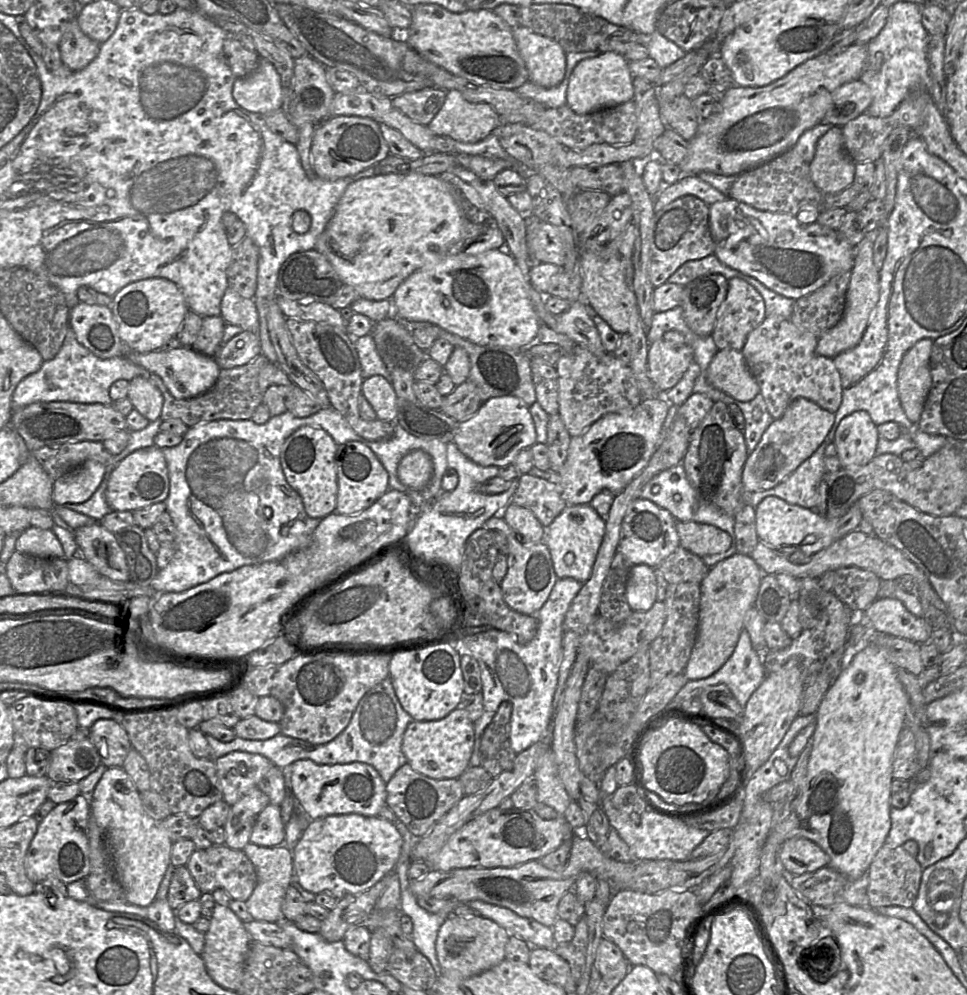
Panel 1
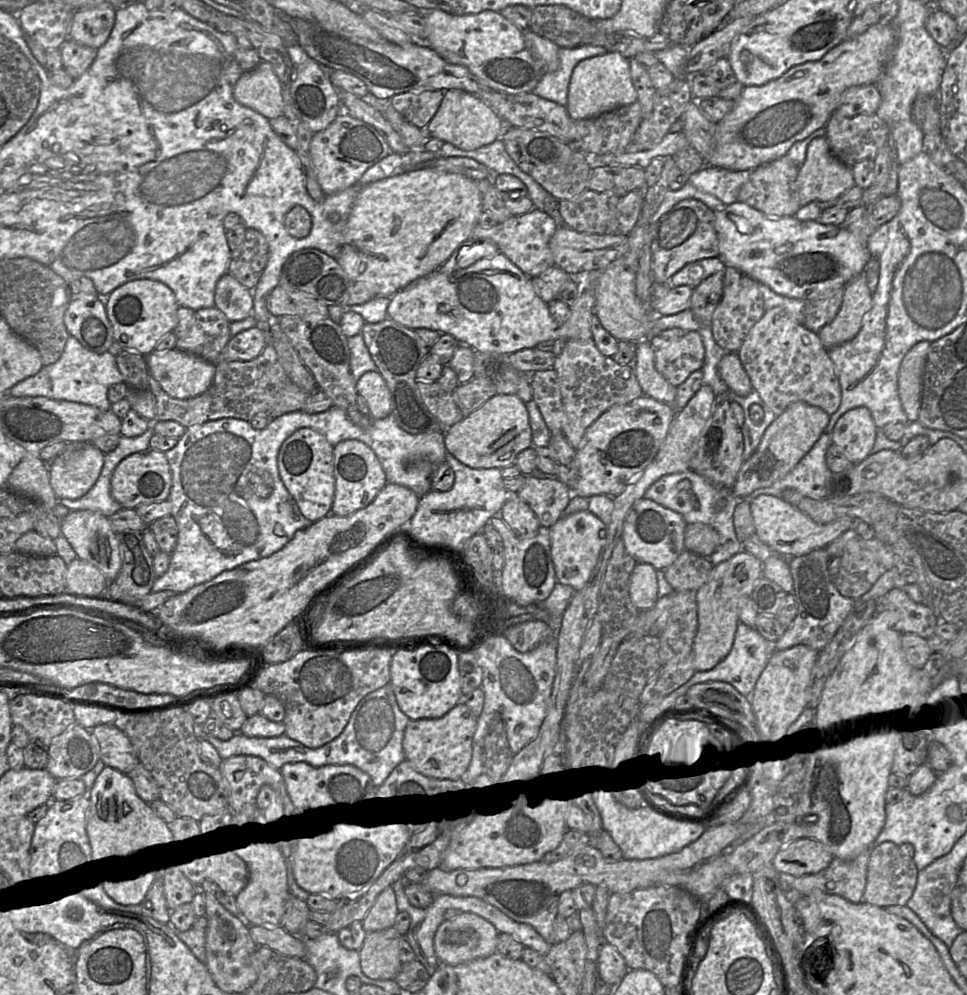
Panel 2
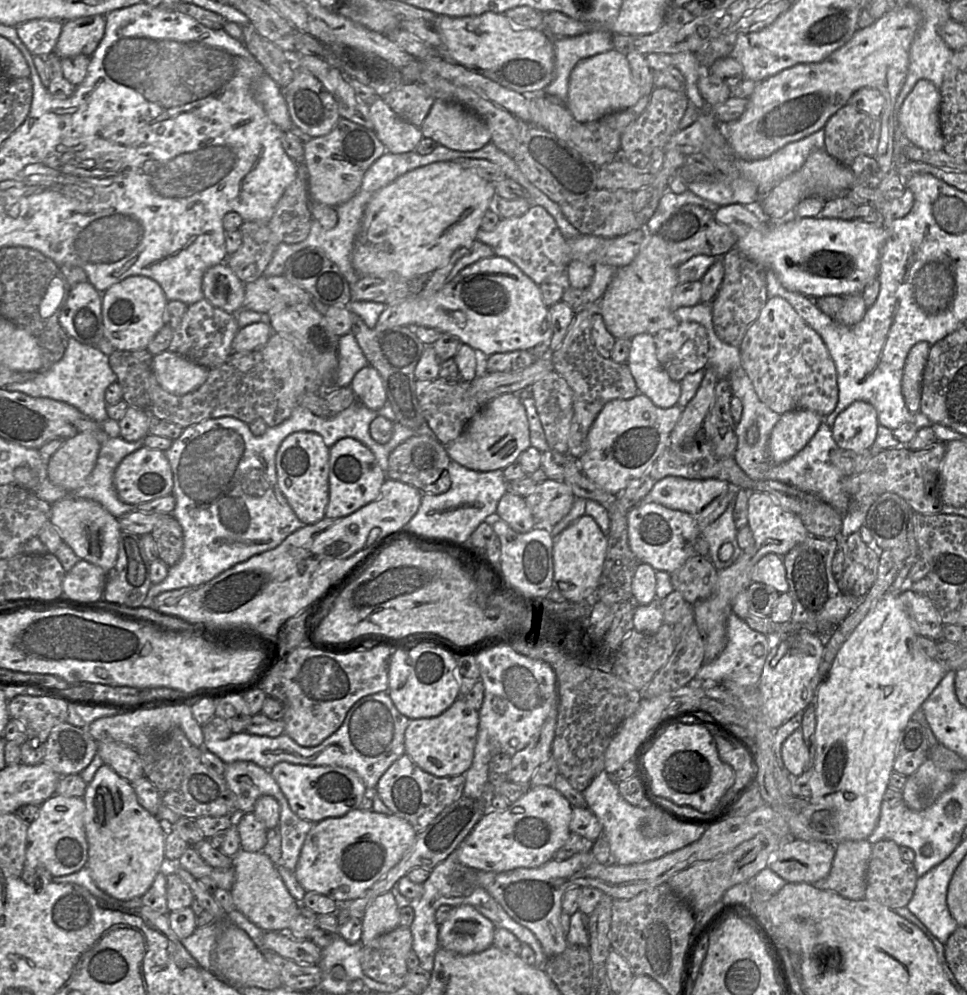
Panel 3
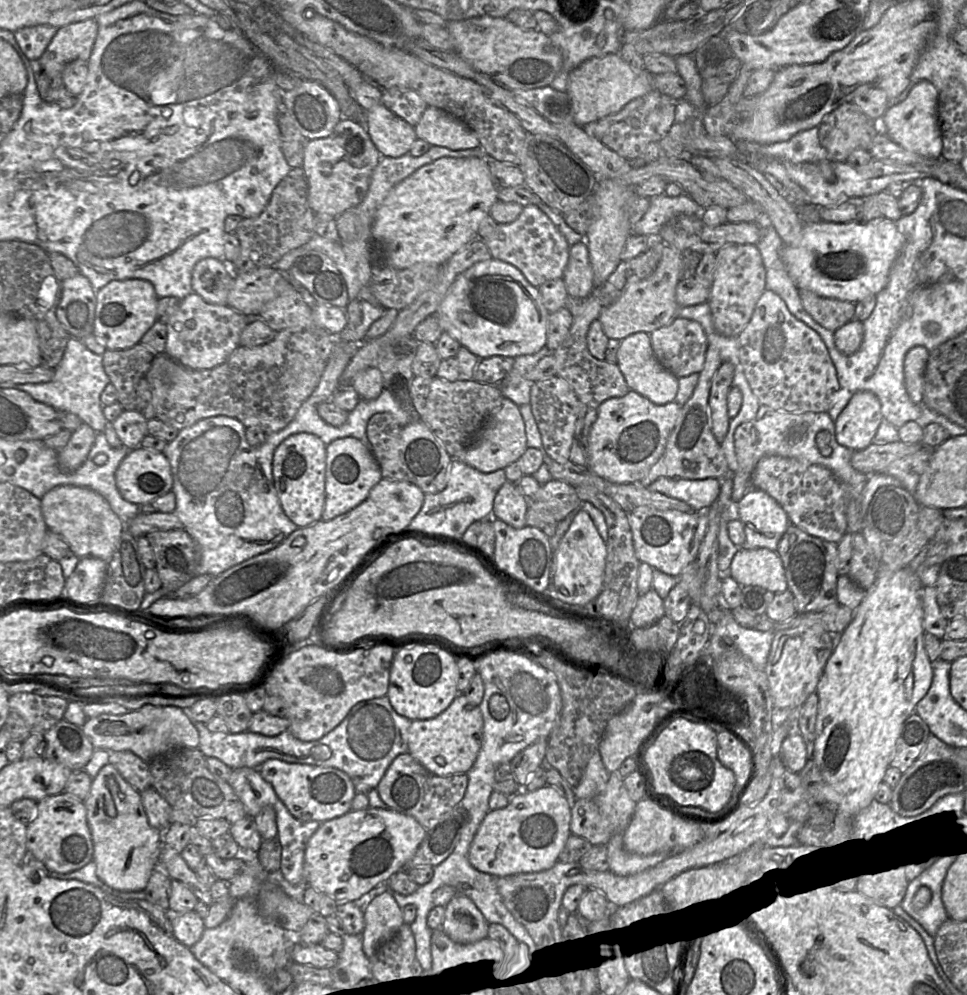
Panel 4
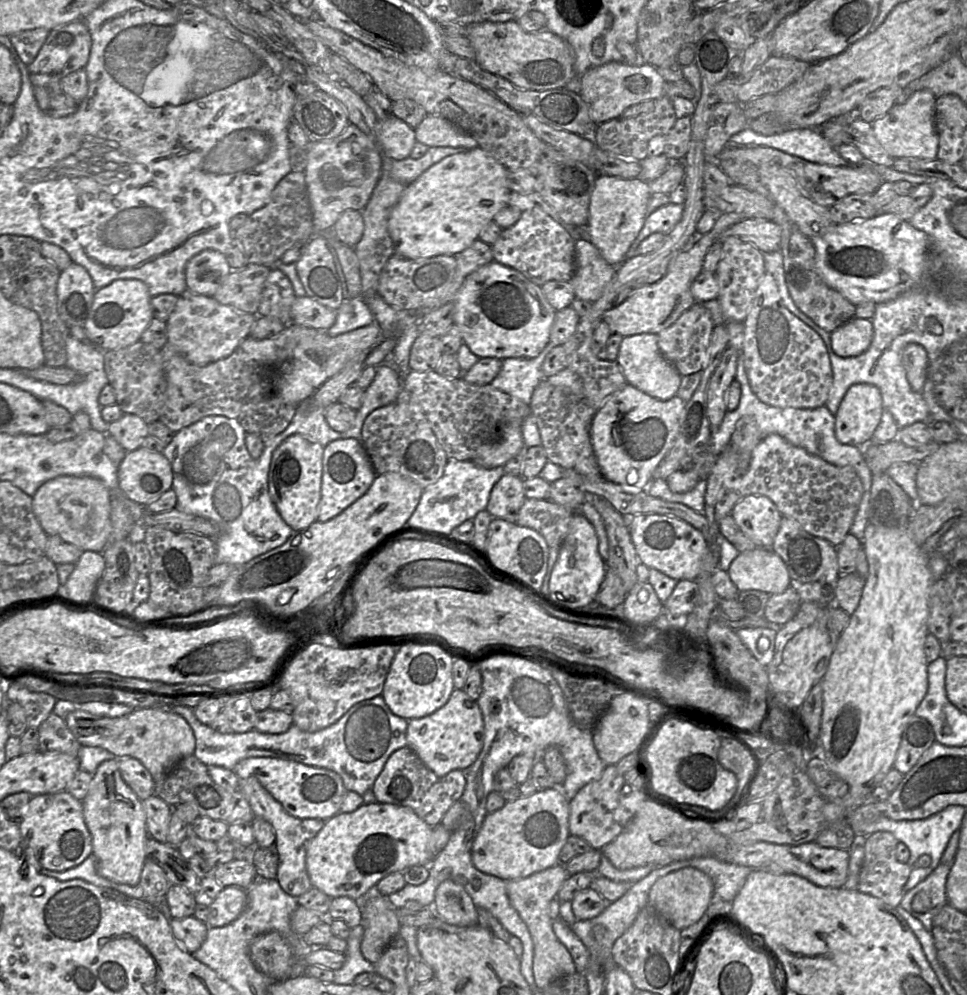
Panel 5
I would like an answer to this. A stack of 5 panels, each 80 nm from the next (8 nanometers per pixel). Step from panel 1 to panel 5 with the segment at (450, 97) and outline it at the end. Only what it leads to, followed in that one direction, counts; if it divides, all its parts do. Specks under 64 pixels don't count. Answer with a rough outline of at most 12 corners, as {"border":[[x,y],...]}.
{"border":[[426,114],[414,131],[428,147],[478,147],[440,116]]}

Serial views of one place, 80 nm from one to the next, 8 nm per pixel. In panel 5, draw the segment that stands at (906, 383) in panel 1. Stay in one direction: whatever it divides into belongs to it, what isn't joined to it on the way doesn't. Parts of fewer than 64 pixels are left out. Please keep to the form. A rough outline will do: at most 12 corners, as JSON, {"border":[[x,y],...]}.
{"border":[[908,343],[901,359],[910,386],[922,392],[930,363],[927,351]]}

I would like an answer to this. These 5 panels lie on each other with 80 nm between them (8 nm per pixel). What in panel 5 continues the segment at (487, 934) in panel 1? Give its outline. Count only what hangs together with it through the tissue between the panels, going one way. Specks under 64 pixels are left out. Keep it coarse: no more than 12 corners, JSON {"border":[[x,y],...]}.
{"border":[[445,880],[433,910],[450,925],[478,924],[477,907],[463,886]]}

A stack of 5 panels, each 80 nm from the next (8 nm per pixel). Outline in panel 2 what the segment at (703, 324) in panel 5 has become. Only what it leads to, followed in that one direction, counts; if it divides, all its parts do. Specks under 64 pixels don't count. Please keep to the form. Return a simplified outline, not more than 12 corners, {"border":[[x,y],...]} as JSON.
{"border":[[697,331],[651,339],[657,371],[674,387],[703,367]]}

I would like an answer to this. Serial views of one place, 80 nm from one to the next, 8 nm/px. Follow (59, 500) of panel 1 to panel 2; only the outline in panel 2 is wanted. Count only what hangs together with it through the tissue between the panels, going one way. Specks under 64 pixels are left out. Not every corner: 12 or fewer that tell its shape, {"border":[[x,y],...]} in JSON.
{"border":[[67,443],[48,464],[58,499],[79,499],[96,483],[105,453]]}

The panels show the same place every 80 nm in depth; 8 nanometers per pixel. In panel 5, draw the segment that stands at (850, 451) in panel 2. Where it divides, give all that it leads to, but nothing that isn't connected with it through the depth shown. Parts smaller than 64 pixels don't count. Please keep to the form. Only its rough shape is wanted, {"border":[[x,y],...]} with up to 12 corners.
{"border":[[852,385],[835,415],[842,444],[873,441],[880,390]]}

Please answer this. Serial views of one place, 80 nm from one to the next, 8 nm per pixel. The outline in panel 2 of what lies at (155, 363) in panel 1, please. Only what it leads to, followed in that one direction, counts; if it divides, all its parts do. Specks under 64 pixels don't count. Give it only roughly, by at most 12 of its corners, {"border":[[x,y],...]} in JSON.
{"border":[[178,349],[146,355],[171,397],[211,385],[215,364]]}

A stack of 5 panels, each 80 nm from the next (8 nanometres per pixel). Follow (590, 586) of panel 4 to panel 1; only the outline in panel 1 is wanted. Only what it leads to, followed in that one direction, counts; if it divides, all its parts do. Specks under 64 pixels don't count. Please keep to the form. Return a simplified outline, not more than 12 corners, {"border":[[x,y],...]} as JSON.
{"border":[[590,504],[568,505],[545,528],[557,579],[585,583],[605,535]]}

